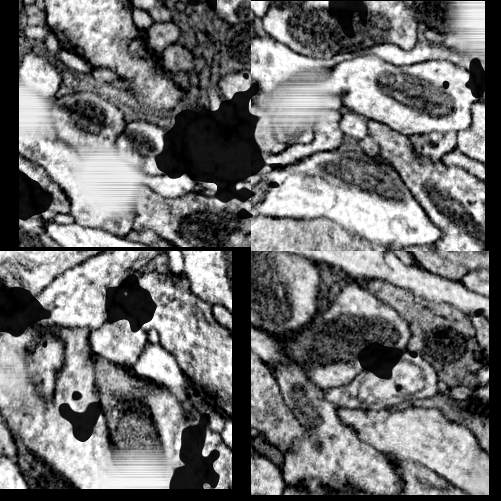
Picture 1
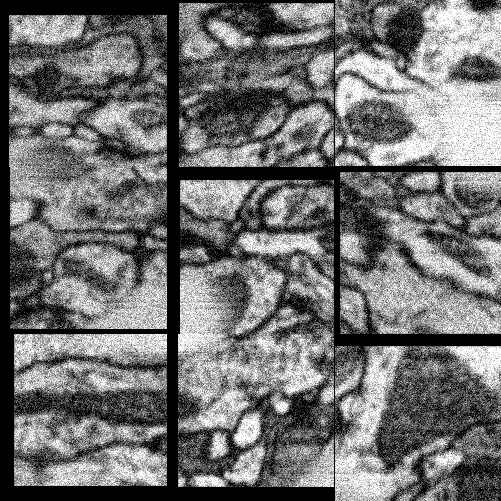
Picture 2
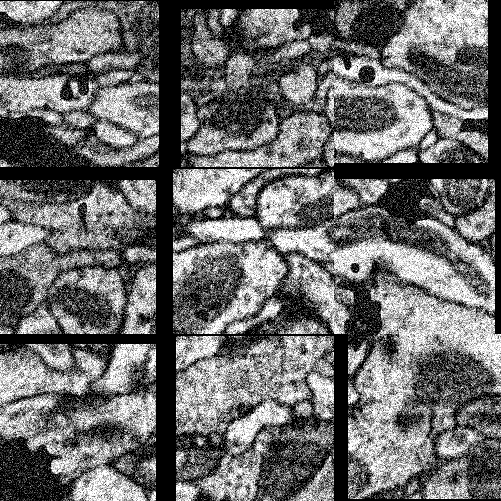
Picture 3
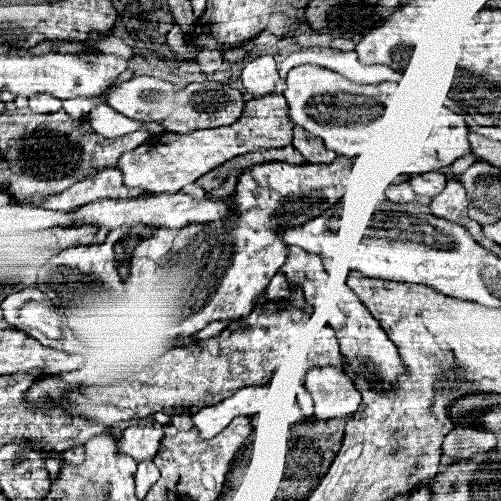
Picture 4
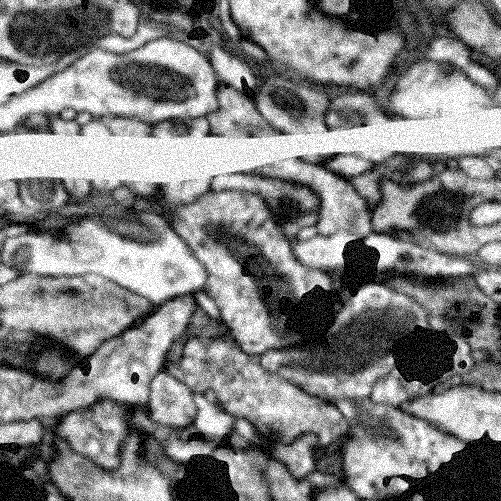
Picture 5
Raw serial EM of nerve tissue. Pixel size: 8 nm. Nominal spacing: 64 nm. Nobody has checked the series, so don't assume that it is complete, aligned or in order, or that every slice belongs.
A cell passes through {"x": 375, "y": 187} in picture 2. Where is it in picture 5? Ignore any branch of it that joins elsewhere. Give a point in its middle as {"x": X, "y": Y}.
{"x": 123, "y": 196}

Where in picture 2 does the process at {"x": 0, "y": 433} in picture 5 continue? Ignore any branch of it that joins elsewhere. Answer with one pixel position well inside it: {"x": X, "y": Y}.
{"x": 439, "y": 465}

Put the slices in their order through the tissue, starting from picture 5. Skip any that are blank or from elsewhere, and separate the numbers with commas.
5, 1, 4, 3, 2

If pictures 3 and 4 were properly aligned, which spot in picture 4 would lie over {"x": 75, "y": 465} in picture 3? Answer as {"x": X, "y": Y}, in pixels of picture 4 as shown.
{"x": 81, "y": 430}

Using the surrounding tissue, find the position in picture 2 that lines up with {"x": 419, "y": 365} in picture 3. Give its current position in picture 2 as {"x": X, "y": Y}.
{"x": 411, "y": 384}

